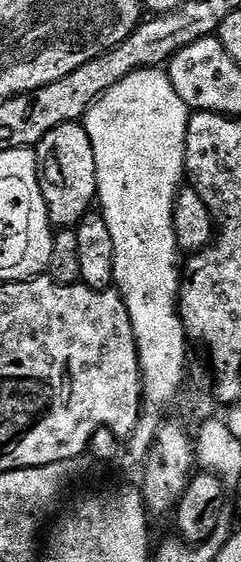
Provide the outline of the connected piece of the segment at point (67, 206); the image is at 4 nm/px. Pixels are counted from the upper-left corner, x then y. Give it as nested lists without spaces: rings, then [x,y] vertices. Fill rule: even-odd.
[[[82,123],[62,124],[49,130],[49,134],[41,138],[34,154],[39,162],[39,185],[47,203],[47,217],[56,229],[74,229],[75,225],[82,222],[83,217],[92,211],[97,200],[97,162],[93,158],[93,142],[89,142],[89,134],[83,129]]]

